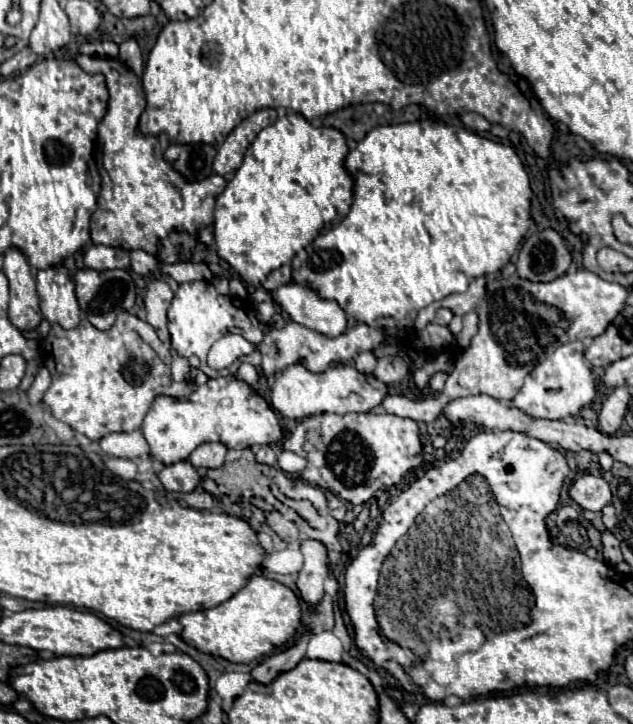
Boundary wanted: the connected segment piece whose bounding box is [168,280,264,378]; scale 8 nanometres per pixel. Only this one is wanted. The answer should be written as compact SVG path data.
M204 280L178 286L174 300L170 304L170 310L168 310L168 332L170 332L172 348L176 350L176 354L184 356L184 358L190 358L192 354L196 354L200 358L202 372L210 378L224 376L224 372L216 372L206 366L206 354L208 354L212 342L222 338L226 332L241 335L244 332L244 338L252 344L260 344L262 336L264 336L260 322L256 320L254 306L250 306L246 299L238 298L238 296L218 294L214 290L214 286Z

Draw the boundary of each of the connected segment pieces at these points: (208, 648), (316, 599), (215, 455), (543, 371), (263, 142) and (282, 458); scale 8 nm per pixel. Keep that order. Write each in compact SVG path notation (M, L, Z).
M250 576L246 586L226 602L198 612L178 616L182 624L180 638L200 652L226 658L238 664L250 664L282 648L300 626L300 604L296 594L266 576Z
M304 540L300 546L304 554L304 568L298 576L298 590L302 600L316 610L324 596L324 580L328 576L328 562L326 562L326 548L318 540Z
M212 442L212 444L200 444L192 454L190 454L190 464L200 470L210 470L210 468L220 468L224 464L228 448L222 442Z
M570 342L560 346L546 362L538 364L524 380L520 392L510 400L514 408L524 410L532 418L546 418L546 420L564 420L568 416L578 414L584 404L590 404L596 396L594 378L590 372L590 364L584 362L584 344Z
M288 114L266 126L248 146L242 166L228 180L214 208L216 252L244 282L258 284L272 270L288 264L298 250L308 246L322 230L340 222L352 204L352 176L344 168L346 138L336 128L314 128L300 114Z
M284 450L284 452L280 452L280 456L278 456L278 466L280 466L284 472L296 476L298 472L304 470L306 458L304 458L304 456L298 456L298 454L294 454L294 452L286 452L286 450Z

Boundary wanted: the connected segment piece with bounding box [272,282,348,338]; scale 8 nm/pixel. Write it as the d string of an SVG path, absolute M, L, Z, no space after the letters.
M284 284L272 292L272 298L294 322L328 338L336 338L348 328L346 314L338 302L318 298L314 290L302 284Z

